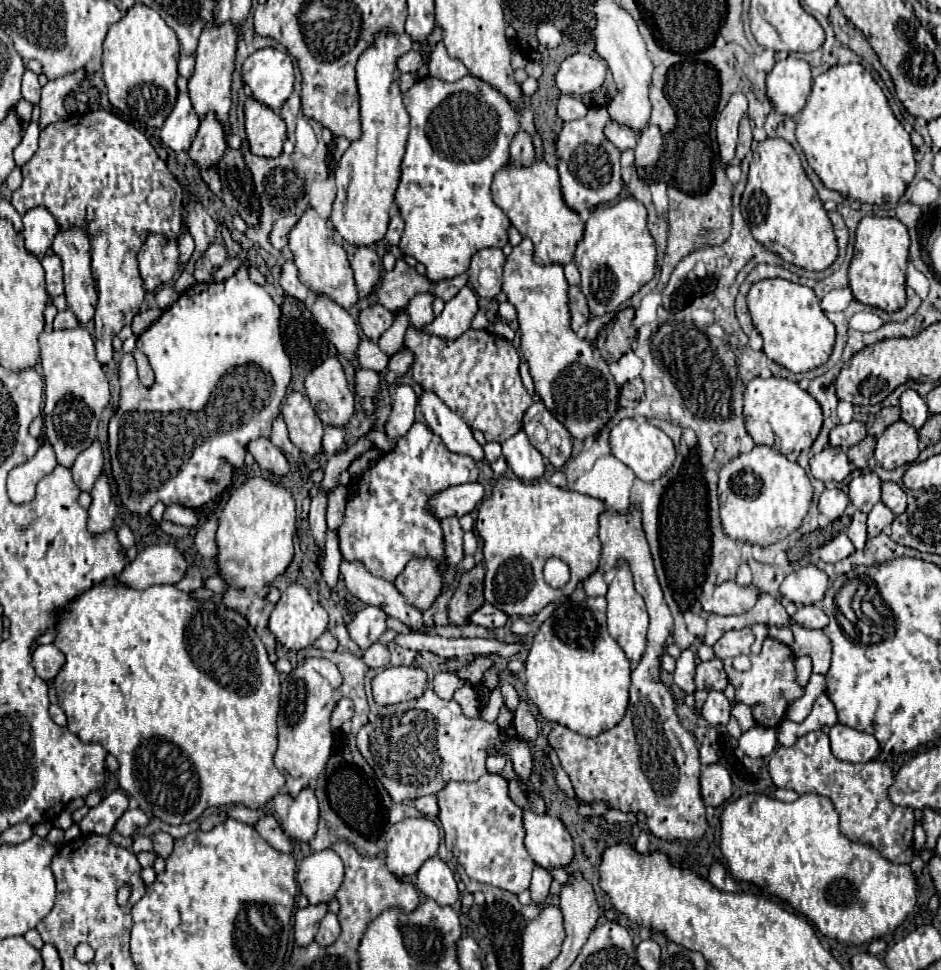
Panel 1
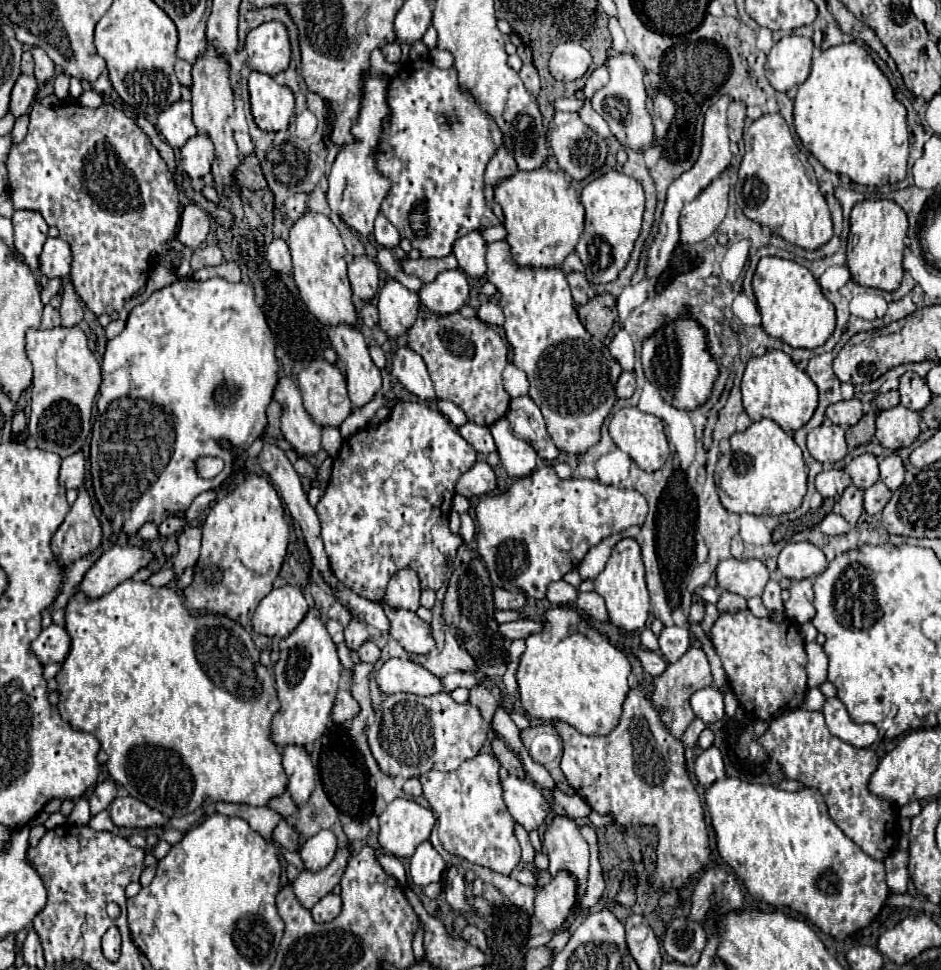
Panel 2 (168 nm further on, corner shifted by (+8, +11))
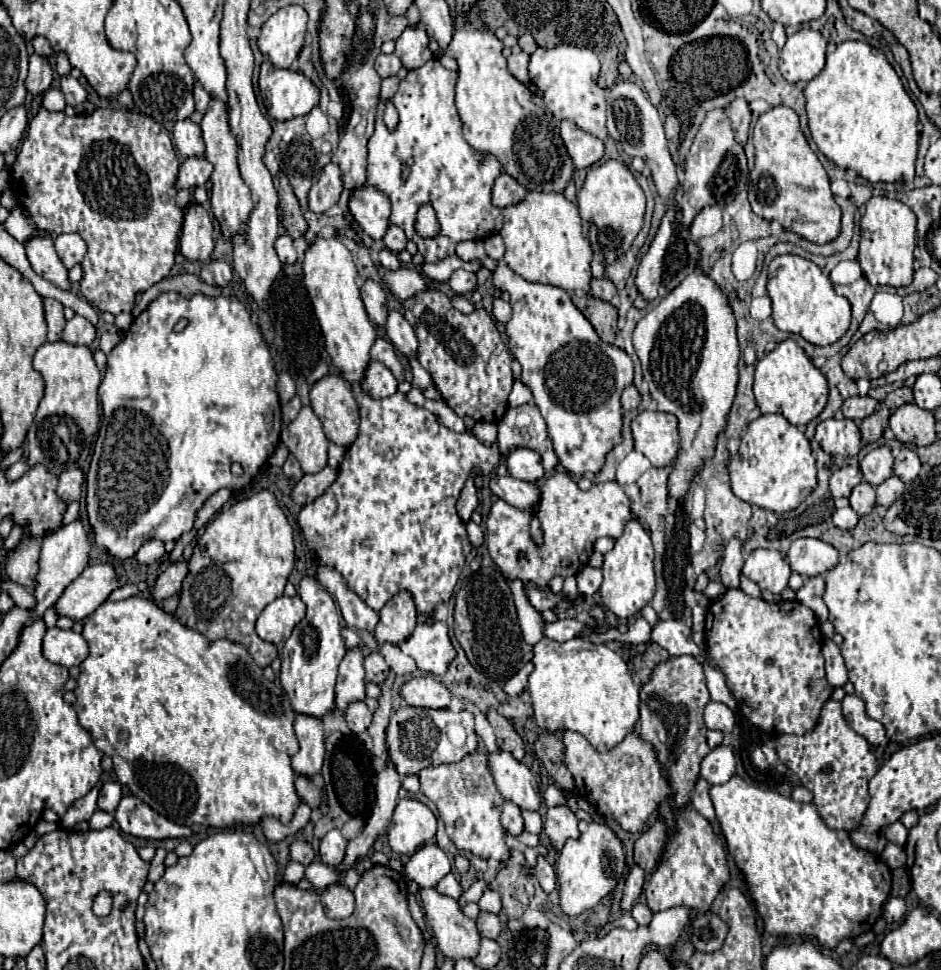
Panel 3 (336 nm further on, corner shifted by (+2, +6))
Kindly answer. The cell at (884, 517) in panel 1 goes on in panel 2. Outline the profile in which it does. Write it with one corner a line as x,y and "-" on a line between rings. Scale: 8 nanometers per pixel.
876,481
870,489
864,491
864,509
866,509
866,513
870,513
870,515
880,513
884,509
884,505
890,501
890,495
892,495
892,491
882,481

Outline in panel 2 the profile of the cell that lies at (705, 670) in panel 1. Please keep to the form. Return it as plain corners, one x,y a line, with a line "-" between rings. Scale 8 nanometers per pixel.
690,647
676,663
668,663
666,671
658,677
652,679
652,693
650,693
650,701
654,705
654,709
660,713
662,723
666,725
666,729
680,739
684,735
684,731
688,729
688,725
696,719
692,707
690,707
690,697
692,693
696,693
698,689
704,689
712,685
712,673
710,673
710,665
708,659
704,655
702,649

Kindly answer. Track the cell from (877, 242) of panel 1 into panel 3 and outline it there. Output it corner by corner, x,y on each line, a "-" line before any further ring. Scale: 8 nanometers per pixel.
886,196
870,198
866,204
866,214
860,220
862,238
860,238
860,252
858,264
862,266
864,276
872,286
894,286
904,288
912,282
912,262
914,262
914,248
916,248
916,216
912,210

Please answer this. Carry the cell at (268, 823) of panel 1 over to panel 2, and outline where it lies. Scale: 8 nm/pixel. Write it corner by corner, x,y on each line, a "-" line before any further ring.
280,821
280,825
274,829
274,841
288,851
298,851
300,837
294,827
290,827
286,821

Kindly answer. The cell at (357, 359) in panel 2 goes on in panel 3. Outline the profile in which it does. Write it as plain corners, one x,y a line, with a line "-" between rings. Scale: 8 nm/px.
370,360
360,380
360,388
372,398
386,398
396,392
396,386
398,386
398,380
392,376
392,372
386,366
382,362

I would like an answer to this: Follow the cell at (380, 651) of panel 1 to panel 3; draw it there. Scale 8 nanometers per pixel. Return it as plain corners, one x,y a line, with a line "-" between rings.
372,652
372,654
366,656
364,668
366,668
366,680
368,680
368,682
374,682
374,684
384,682
384,678
386,678
388,672
390,672
388,664
384,662
384,658
382,658
378,652

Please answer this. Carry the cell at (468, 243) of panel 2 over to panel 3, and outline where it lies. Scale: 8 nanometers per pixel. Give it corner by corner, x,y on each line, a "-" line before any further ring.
482,240
458,242
458,246
456,246
456,256
462,258
464,262
474,262
474,260
478,260
478,262
480,262
482,266
486,266
488,270
494,270
494,268
496,268
496,262
486,254

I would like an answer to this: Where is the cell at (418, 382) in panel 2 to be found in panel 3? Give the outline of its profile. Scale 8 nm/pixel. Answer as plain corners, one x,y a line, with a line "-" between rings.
390,312
388,314
388,322
386,322
386,330
388,330
388,338
394,344
394,348
406,358
418,358
418,340
416,334
412,330
412,326
404,320
404,316
400,312

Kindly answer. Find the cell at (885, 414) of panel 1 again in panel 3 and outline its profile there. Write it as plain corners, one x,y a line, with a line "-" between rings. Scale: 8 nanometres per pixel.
902,386
902,388
898,388
898,390
894,390
894,392
890,392
890,394
886,396
884,406
886,406
890,412
894,412
896,408
900,408
902,404
908,404
908,402
912,402
912,390
906,388
906,386

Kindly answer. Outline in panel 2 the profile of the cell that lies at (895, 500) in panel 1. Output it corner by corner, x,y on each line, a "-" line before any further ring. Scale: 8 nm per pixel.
888,455
882,463
880,463
880,479
890,487
890,489
898,489
904,481
904,461
898,455

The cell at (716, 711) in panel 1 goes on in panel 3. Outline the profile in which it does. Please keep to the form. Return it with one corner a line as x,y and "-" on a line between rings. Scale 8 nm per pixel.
708,702
704,708
704,724
708,726
708,730
720,730
720,732
730,732
736,724
736,716
734,712
718,702

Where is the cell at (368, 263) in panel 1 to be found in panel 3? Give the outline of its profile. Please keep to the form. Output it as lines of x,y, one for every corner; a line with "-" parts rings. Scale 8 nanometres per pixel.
366,280
360,288
360,294
362,294
370,320
378,326
384,326
388,318
388,308
386,308
386,294
382,284
376,280

